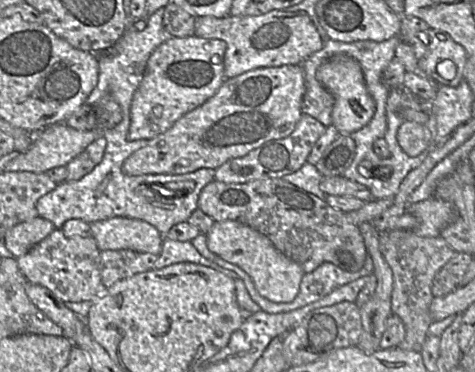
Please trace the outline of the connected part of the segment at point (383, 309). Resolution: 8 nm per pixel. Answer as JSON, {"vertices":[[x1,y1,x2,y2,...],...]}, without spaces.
{"vertices":[[362,222,358,227,368,256,372,258,373,275,377,278,377,287,374,296,361,307,362,333,357,346,366,353,373,353,380,349,386,321,392,315,393,273,379,250,379,241,376,241,372,226]]}

